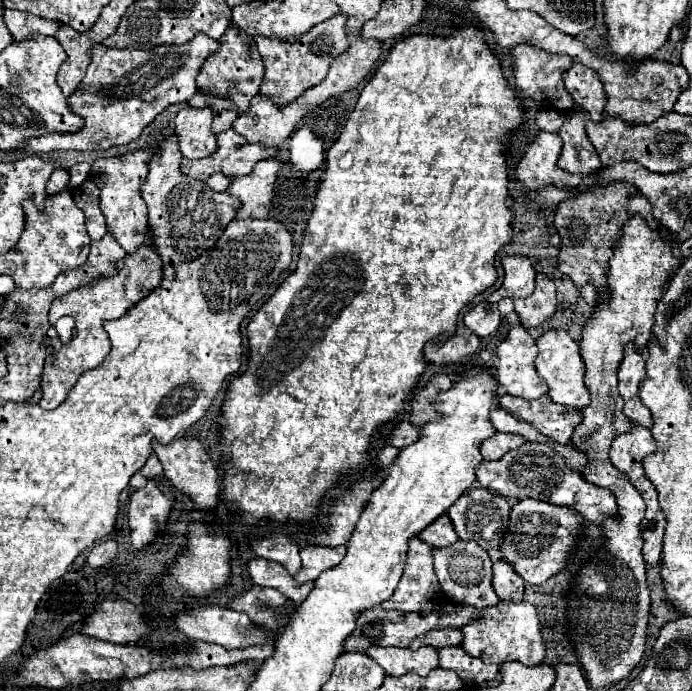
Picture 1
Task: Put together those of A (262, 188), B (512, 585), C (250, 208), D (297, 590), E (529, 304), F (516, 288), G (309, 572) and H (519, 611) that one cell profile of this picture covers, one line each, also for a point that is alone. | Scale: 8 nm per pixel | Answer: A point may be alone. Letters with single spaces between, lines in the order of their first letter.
A C
B
D
E
F
G
H

